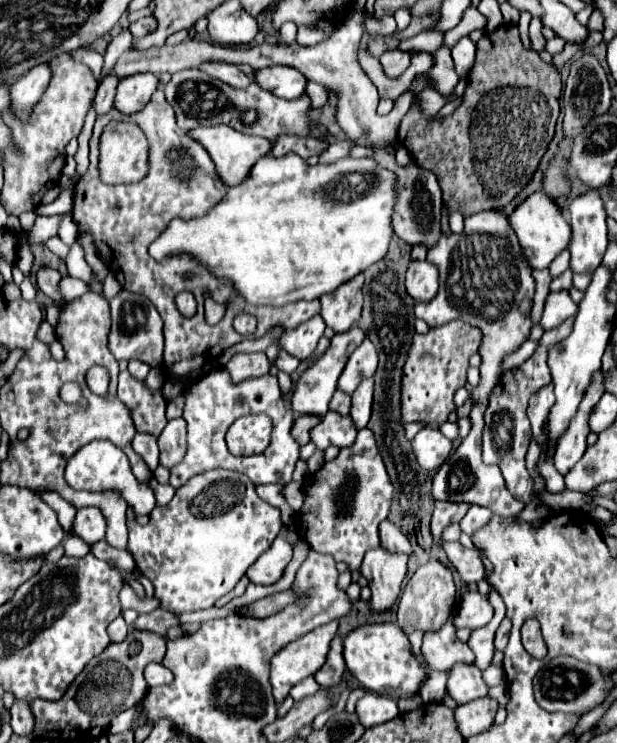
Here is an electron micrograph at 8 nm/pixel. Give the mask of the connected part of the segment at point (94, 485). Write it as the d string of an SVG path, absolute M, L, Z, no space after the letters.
M91 441L89 445L81 447L67 463L65 479L75 489L87 489L87 491L103 493L108 490L121 491L125 501L132 505L137 515L149 515L156 506L156 499L153 497L153 489L147 487L147 483L141 483L131 473L129 461L111 441Z

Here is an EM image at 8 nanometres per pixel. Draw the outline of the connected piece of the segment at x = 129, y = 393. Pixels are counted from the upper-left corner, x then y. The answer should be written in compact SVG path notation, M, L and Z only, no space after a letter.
M121 371L117 397L131 411L135 429L139 433L149 433L153 437L161 435L161 431L167 425L167 417L165 417L167 403L161 391L149 389L143 381L135 379L129 371Z

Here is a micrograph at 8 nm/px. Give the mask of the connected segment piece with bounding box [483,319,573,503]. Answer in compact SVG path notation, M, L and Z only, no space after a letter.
M573 319L563 321L559 327L555 327L553 331L547 331L541 339L539 345L535 349L535 353L517 369L507 371L499 383L495 385L493 393L489 395L489 405L485 409L485 429L483 429L483 461L485 463L493 463L499 465L503 479L507 483L507 489L513 493L515 499L529 503L531 501L531 477L525 469L525 455L527 455L527 447L531 441L531 427L527 421L527 403L529 397L535 395L539 389L547 387L551 383L551 371L547 365L547 355L549 355L549 343L547 341L563 341L567 337L567 327L569 325L569 333L573 327Z

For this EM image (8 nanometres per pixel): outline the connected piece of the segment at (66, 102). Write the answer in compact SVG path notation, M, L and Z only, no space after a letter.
M61 53L59 57L47 61L47 65L51 69L51 81L39 99L31 121L27 121L27 125L19 125L19 121L15 121L9 111L5 111L5 121L11 125L15 145L19 145L19 153L11 153L11 149L3 151L7 161L3 165L5 185L1 193L1 205L9 215L19 215L23 211L35 209L43 193L61 177L61 169L65 165L65 145L79 135L97 89L97 81L91 69L81 61L75 61L71 53Z

